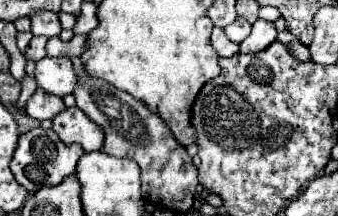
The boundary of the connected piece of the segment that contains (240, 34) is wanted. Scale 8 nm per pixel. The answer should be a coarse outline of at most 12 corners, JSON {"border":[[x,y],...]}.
{"border":[[237,17],[225,33],[233,43],[241,43],[251,33],[251,23]]}

